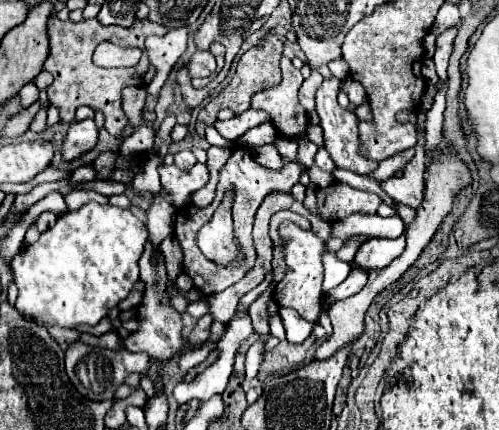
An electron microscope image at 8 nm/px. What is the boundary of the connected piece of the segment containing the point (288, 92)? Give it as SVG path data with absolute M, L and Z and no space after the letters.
M282 56L280 60L282 81L275 88L267 88L253 96L251 108L263 110L269 114L271 124L283 138L301 138L307 128L307 112L299 104L299 88L303 84L301 72L291 64L289 58Z

